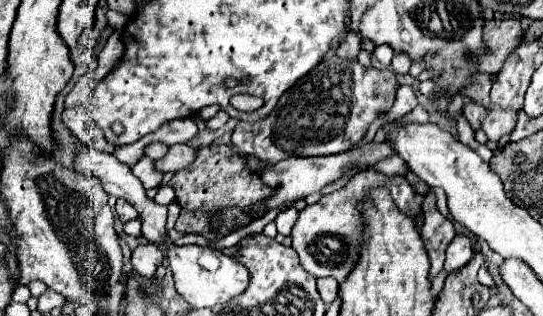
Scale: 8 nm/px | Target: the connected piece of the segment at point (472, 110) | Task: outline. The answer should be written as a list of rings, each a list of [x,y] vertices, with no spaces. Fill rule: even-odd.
[[[468,102],[464,106],[464,116],[466,116],[466,120],[468,120],[468,124],[472,126],[474,132],[480,128],[480,122],[484,118],[484,112],[486,112],[486,108],[482,104],[478,104],[478,102]]]

